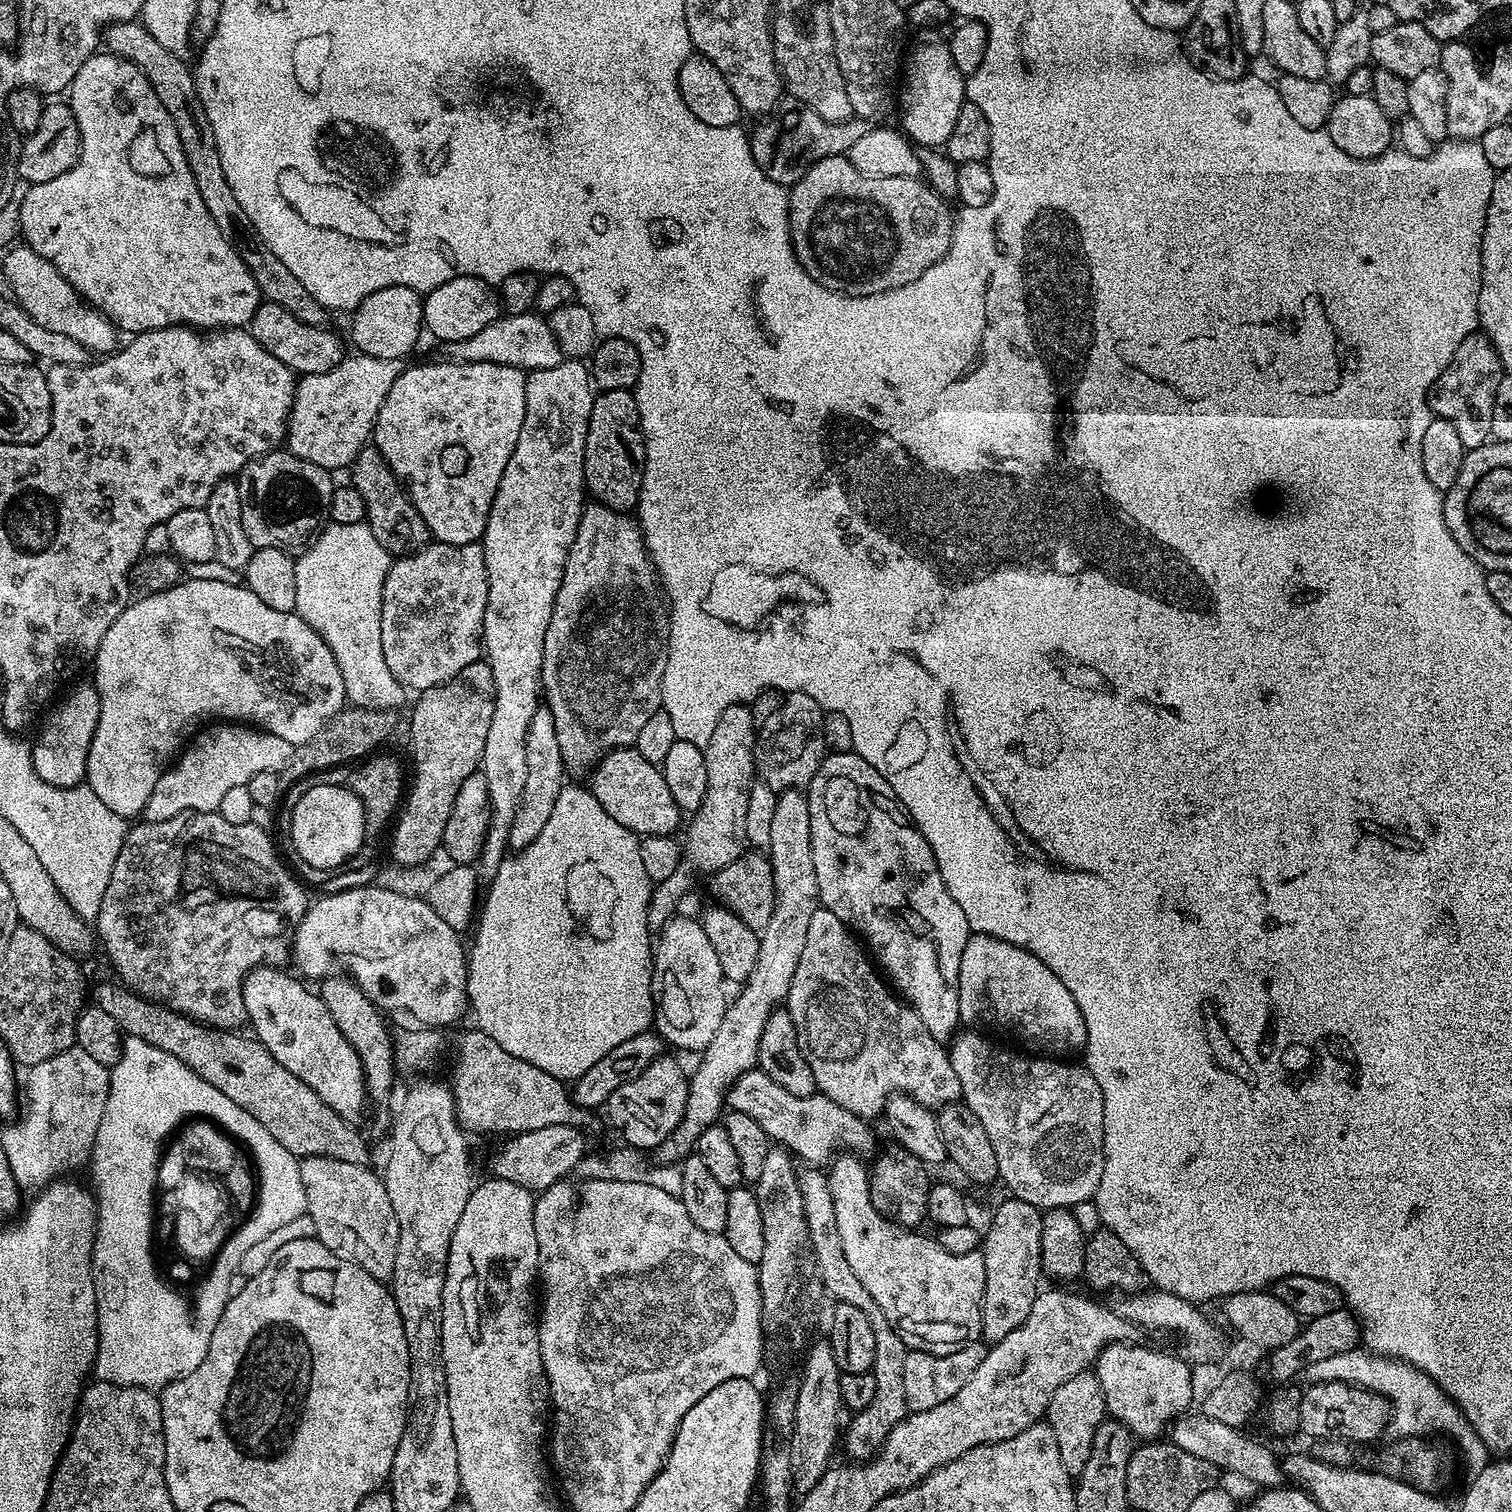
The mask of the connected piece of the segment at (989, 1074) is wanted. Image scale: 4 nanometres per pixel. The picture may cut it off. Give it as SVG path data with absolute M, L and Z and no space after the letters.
M964 1030L959 1034L953 1035L950 1040L950 1047L947 1049L948 1057L950 1058L950 1062L954 1066L954 1074L958 1074L958 1082L960 1083L960 1094L962 1097L962 1103L966 1105L970 1110L974 1110L974 1114L978 1114L978 1122L982 1122L983 1128L986 1130L986 1134L990 1138L990 1146L994 1146L994 1158L998 1158L998 1180L1002 1185L1005 1184L1006 1187L1009 1188L1011 1195L1015 1197L1015 1199L1021 1200L1022 1202L1030 1202L1034 1205L1035 1208L1041 1210L1047 1210L1050 1208L1066 1208L1072 1210L1076 1207L1077 1204L1086 1203L1091 1201L1096 1194L1096 1187L1098 1186L1098 1182L1102 1178L1102 1162L1104 1161L1104 1107L1102 1106L1102 1090L1098 1090L1098 1082L1094 1082L1094 1078L1089 1074L1087 1067L1081 1066L1080 1068L1076 1064L1064 1064L1063 1059L1060 1058L1036 1058L1040 1060L1031 1060L1028 1056L1011 1056L1008 1052L1003 1052L1000 1048L995 1048L992 1044L987 1044L986 1041L983 1040L982 1037L976 1033L976 1030Z

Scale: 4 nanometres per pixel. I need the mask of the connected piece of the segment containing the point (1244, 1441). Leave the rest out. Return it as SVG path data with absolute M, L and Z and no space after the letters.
M1184 1414L1171 1425L1171 1443L1177 1444L1186 1454L1194 1454L1194 1458L1205 1460L1215 1466L1217 1470L1224 1468L1228 1472L1233 1472L1236 1476L1241 1476L1244 1480L1249 1480L1252 1484L1257 1484L1257 1489L1267 1490L1281 1487L1285 1483L1286 1477L1281 1461L1276 1460L1276 1456L1264 1444L1255 1444L1239 1428L1226 1426L1226 1422L1218 1422L1214 1418L1203 1414Z

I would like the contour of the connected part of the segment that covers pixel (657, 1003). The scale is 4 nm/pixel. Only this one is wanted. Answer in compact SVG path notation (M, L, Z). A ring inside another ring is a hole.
M677 914L659 929L658 939L654 944L652 957L652 999L654 1001L654 1028L669 1045L685 1048L688 1052L703 1053L706 1046L714 1038L718 1026L724 1017L726 999L724 1000L726 981L722 974L722 966L718 966L718 954L714 954L714 946L710 946L710 938L706 938L706 930L699 919L691 920L688 916Z

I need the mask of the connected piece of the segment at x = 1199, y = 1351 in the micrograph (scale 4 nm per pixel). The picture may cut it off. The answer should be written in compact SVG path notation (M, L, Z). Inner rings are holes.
M1145 1290L1134 1296L1124 1296L1120 1305L1115 1305L1114 1311L1126 1318L1137 1329L1149 1328L1152 1332L1177 1332L1180 1335L1179 1355L1187 1360L1189 1365L1212 1364L1224 1352L1224 1336L1203 1316L1197 1305L1189 1303L1159 1290Z

